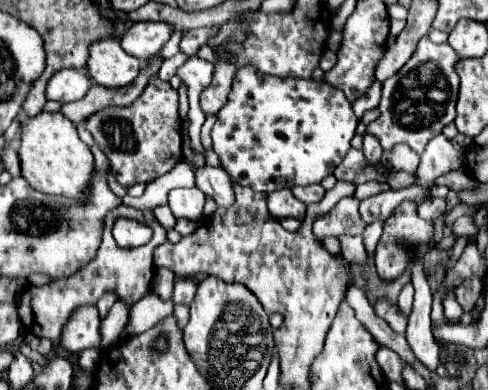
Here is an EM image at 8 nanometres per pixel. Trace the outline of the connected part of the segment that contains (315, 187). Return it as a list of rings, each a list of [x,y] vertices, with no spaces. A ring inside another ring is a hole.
[[[310,184],[310,186],[298,186],[298,188],[292,188],[294,196],[304,202],[304,204],[316,204],[324,198],[324,188],[320,184]]]

